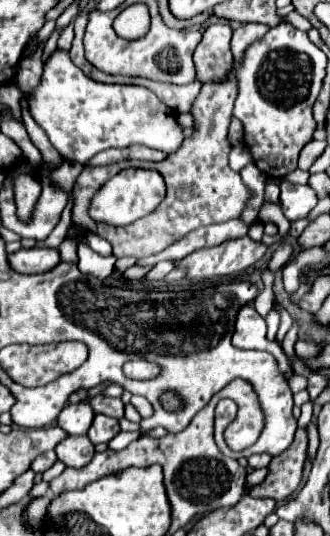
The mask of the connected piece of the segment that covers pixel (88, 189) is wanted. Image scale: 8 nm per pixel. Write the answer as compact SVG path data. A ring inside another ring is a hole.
M229 75L221 83L207 83L203 85L199 97L193 103L193 117L195 117L195 135L185 139L183 147L167 155L163 161L153 163L153 161L121 161L113 165L103 165L103 167L91 167L85 165L83 171L79 173L75 185L73 185L73 209L71 209L71 221L73 225L81 225L101 237L105 237L113 245L113 255L117 259L121 257L147 257L155 255L181 237L185 237L189 231L197 229L199 225L213 225L213 223L223 223L229 219L239 219L241 211L247 207L247 187L241 181L239 173L235 173L229 167L227 155L229 155L229 139L227 139L227 129L231 123L231 111L233 103L237 97L237 85L235 85L235 75ZM127 167L143 167L143 169L155 169L163 175L167 183L167 197L163 203L147 217L123 225L123 227L113 227L113 225L103 225L95 223L89 217L89 206L91 199L99 188L104 185L113 175Z

